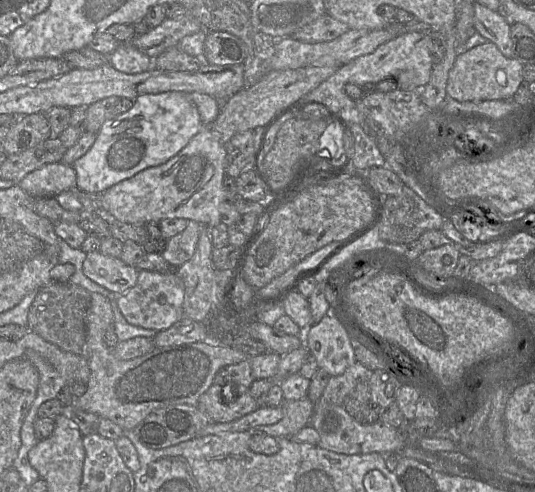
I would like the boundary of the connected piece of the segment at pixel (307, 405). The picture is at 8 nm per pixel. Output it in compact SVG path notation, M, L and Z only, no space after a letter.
M308 398L284 401L284 417L271 425L257 426L248 430L253 434L267 434L275 438L292 437L310 423L314 413L314 403Z

